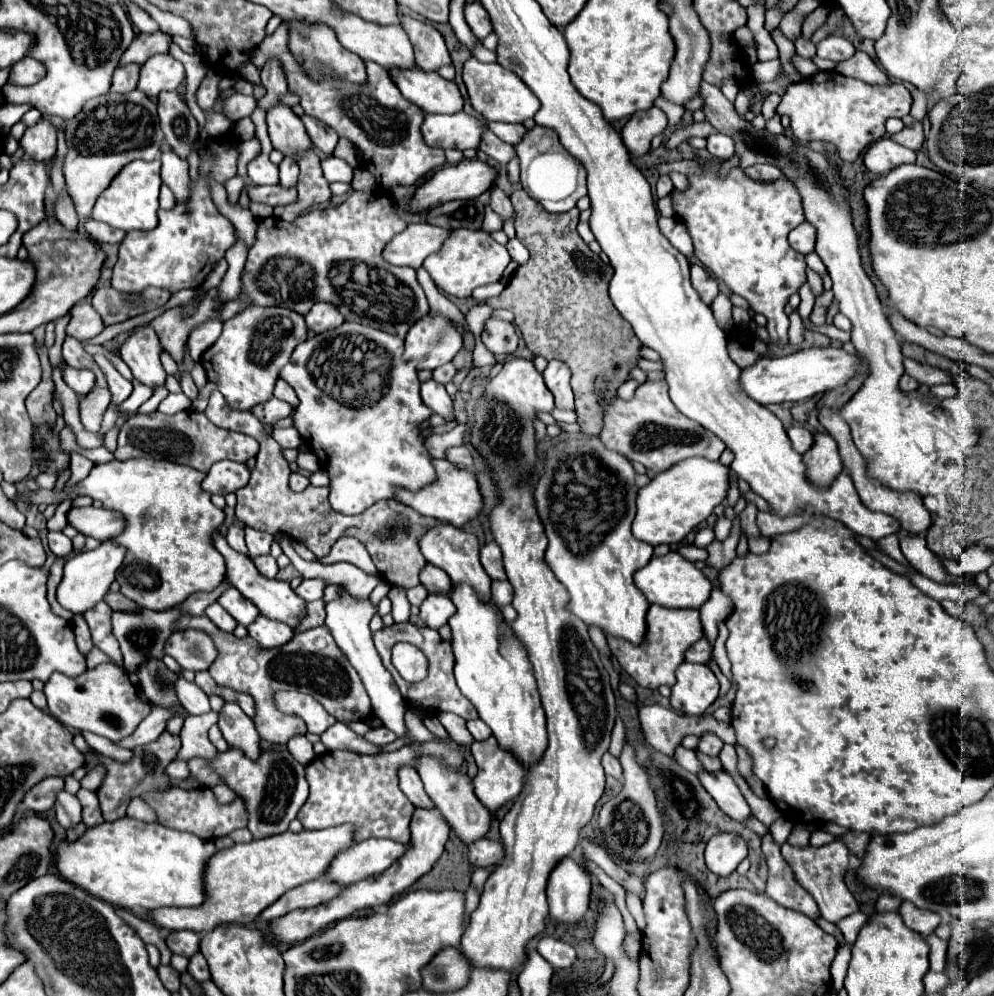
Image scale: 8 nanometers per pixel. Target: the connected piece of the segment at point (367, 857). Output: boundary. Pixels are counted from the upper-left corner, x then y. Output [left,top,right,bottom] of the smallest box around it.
[326,839,408,887]

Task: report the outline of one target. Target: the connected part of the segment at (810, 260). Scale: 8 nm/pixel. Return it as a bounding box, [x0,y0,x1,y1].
[806,253,826,277]

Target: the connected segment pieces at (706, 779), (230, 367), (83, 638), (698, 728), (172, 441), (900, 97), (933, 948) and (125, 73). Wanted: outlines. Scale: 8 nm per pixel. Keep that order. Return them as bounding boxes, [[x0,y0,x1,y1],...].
[[700,771,752,823],[200,303,308,409],[72,615,92,655],[638,705,736,757],[114,409,258,473],[776,71,910,163],[926,933,948,971],[112,63,140,93]]

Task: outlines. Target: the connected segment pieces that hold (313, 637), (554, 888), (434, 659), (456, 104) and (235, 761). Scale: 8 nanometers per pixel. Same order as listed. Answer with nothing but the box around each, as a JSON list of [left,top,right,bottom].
[[174,611,372,745],[548,857,590,925],[373,621,478,721],[390,69,464,113],[208,747,308,839]]

